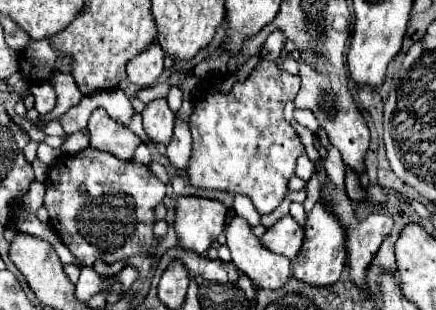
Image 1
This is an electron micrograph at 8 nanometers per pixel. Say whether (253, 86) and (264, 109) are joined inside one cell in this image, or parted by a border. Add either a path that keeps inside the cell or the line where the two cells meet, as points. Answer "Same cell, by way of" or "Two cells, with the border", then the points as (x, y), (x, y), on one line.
Same cell, by way of (257, 98)

